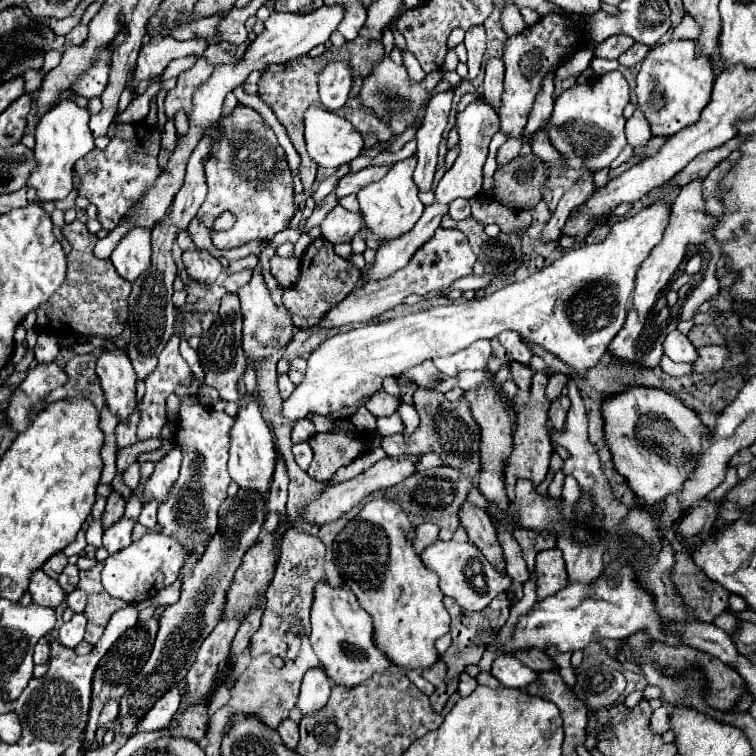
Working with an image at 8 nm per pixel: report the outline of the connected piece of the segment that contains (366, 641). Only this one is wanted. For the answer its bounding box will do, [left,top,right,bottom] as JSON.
[309,583,393,687]

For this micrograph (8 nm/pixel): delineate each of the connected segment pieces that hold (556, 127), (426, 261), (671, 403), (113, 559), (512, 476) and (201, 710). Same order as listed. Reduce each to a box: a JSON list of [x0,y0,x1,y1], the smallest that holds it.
[[547,71,629,171],[315,227,477,329],[603,387,709,505],[101,531,189,603],[505,373,553,501],[169,697,209,741]]

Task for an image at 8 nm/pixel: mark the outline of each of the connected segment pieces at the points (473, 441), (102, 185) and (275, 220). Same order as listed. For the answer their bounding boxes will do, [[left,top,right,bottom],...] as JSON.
[[381,391,479,479],[73,123,161,231],[197,105,297,249]]

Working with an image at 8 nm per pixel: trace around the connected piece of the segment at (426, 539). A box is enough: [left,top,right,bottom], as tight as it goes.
[415,523,439,551]

